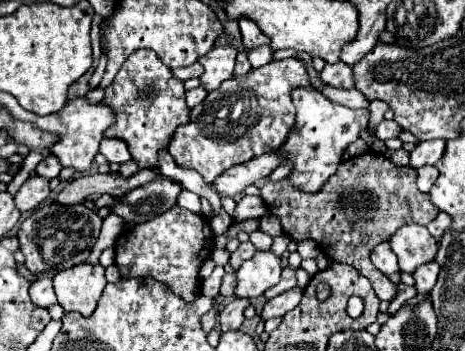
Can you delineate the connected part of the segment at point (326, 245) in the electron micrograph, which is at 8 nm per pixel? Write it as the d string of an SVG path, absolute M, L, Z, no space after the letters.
M365 153L341 163L339 171L319 193L295 191L287 181L271 183L269 179L261 179L255 185L269 211L279 217L285 235L295 241L313 239L327 257L339 263L349 263L367 277L381 301L391 301L397 287L383 273L373 269L369 253L381 241L389 241L401 225L427 225L437 217L439 209L429 201L429 193L417 189L415 179L417 171L413 167L395 167L385 155Z

